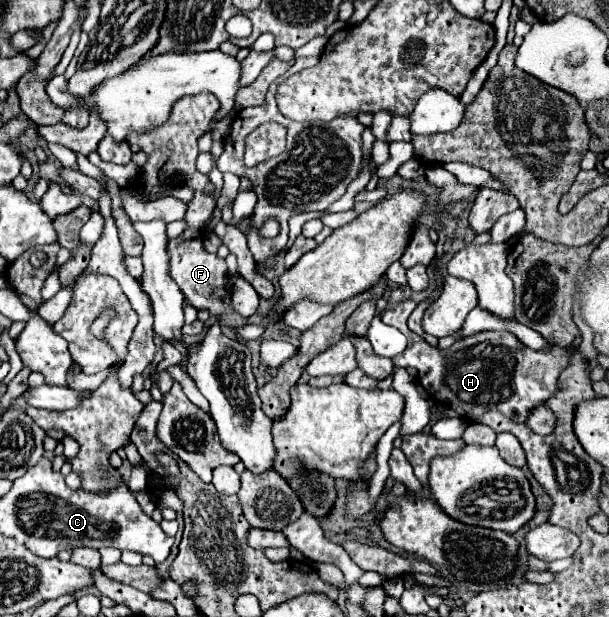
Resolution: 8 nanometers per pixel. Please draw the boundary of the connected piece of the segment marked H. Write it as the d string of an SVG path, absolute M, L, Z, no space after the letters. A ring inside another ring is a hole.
M404 300L388 308L382 316L384 324L398 328L408 338L408 348L394 358L394 364L400 368L416 368L422 388L434 402L452 408L458 416L482 416L488 410L498 410L512 416L514 422L524 422L534 406L544 404L548 396L552 396L558 376L570 364L570 348L550 346L548 350L532 350L514 334L494 330L466 336L446 350L434 348L406 326L410 310L414 308L414 300Z

